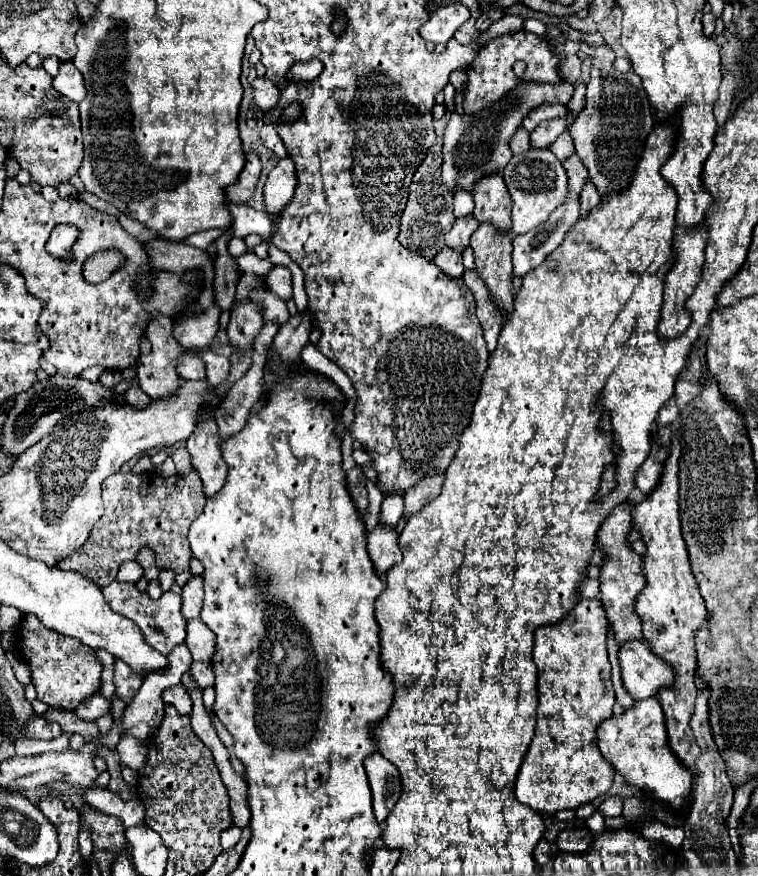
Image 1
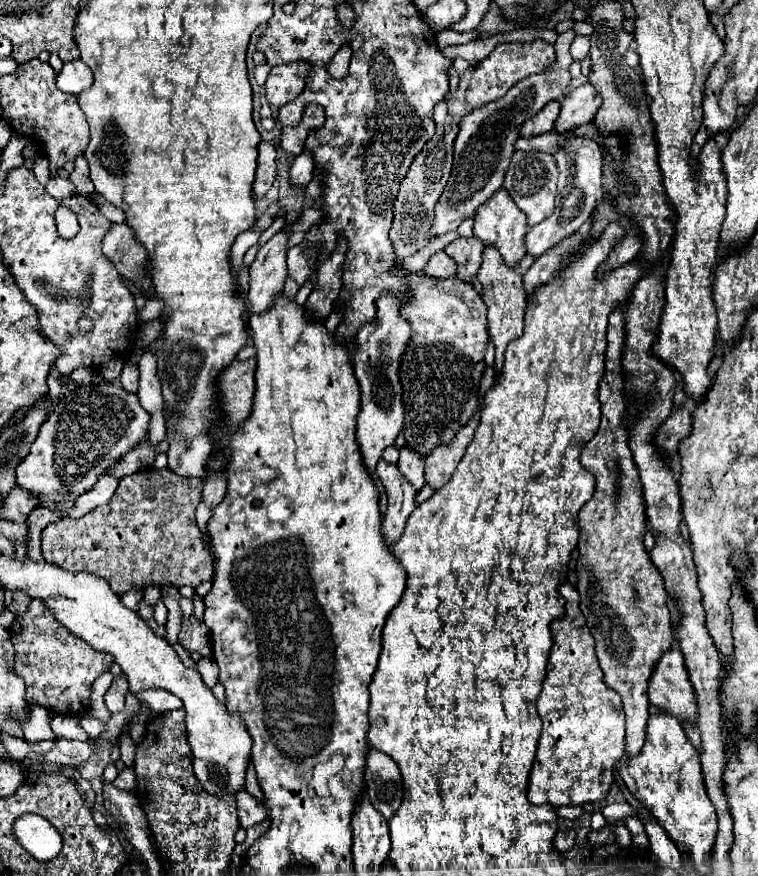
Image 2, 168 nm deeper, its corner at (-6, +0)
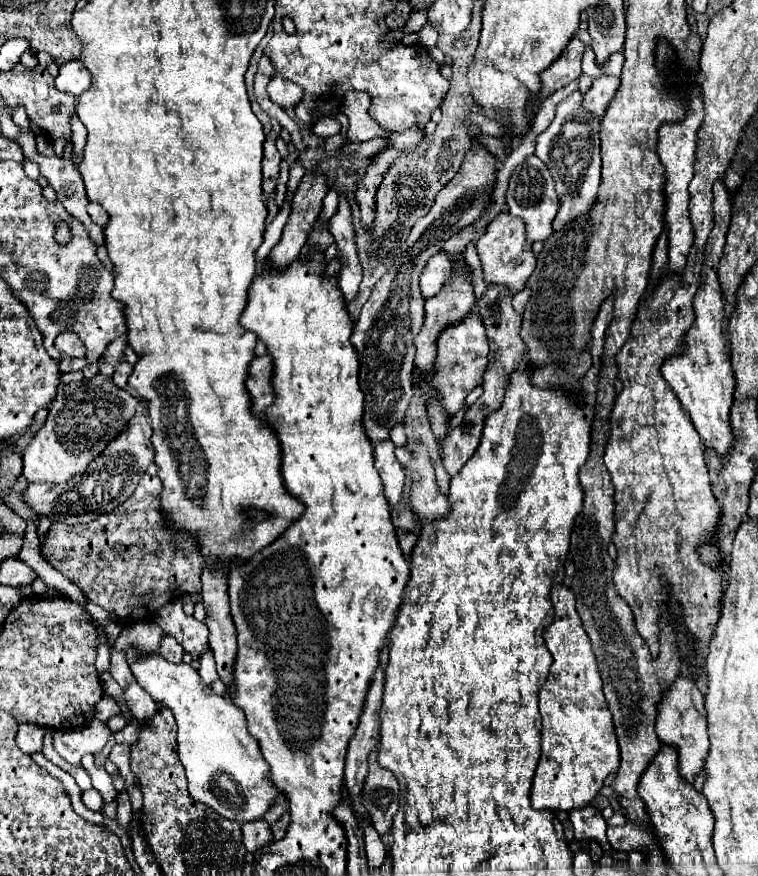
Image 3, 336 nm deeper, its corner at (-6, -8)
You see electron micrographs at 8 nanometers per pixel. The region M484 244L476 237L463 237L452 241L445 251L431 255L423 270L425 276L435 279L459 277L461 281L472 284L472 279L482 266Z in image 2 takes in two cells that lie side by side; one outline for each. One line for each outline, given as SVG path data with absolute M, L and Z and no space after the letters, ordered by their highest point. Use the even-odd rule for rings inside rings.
M460 236L447 245L445 252L457 265L455 277L472 284L472 279L477 277L482 266L484 249L484 244L473 236L470 238Z
M445 251L431 255L423 270L425 276L435 279L448 279L456 276L457 265Z

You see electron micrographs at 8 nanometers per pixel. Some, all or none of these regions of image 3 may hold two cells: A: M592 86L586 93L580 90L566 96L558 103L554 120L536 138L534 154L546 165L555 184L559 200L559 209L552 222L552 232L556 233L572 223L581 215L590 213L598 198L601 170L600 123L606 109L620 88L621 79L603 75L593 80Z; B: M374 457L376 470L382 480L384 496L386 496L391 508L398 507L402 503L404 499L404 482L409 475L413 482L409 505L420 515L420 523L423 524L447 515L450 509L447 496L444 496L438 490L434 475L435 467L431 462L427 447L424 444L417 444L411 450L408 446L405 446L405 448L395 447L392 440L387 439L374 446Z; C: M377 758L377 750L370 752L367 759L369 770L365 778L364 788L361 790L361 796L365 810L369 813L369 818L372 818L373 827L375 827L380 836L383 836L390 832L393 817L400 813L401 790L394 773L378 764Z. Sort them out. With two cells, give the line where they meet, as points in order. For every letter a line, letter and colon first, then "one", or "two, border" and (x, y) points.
A: two, border (583, 94), (581, 104), (600, 118)
B: two, border (395, 447), (393, 450), (394, 456), (408, 474)
C: one

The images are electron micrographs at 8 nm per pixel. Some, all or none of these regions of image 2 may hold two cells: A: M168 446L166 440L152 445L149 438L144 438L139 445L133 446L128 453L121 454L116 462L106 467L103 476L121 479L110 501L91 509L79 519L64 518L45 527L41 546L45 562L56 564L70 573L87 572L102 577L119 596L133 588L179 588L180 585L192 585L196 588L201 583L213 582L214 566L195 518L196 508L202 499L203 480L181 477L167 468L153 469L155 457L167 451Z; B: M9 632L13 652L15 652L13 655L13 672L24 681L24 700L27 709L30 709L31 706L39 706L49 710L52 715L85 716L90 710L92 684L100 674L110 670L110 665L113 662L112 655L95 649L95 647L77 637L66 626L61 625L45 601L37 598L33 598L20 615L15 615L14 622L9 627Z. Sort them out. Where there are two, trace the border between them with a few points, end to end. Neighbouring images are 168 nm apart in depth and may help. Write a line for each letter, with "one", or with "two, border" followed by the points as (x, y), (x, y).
A: two, border (151, 468), (144, 467), (138, 472), (124, 476), (121, 479)
B: one

